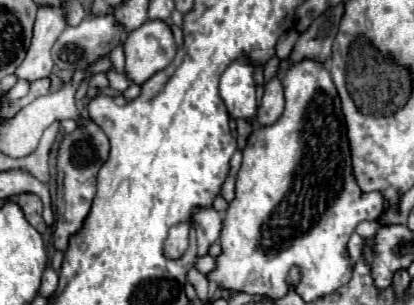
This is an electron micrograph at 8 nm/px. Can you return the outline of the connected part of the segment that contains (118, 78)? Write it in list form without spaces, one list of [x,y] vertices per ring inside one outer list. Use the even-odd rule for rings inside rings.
[[[110,70],[110,72],[108,72],[108,80],[110,80],[110,86],[112,86],[112,88],[116,88],[116,90],[120,90],[120,92],[124,92],[124,90],[132,84],[132,80],[130,80],[128,76],[118,74],[118,72],[114,72],[114,70]]]

